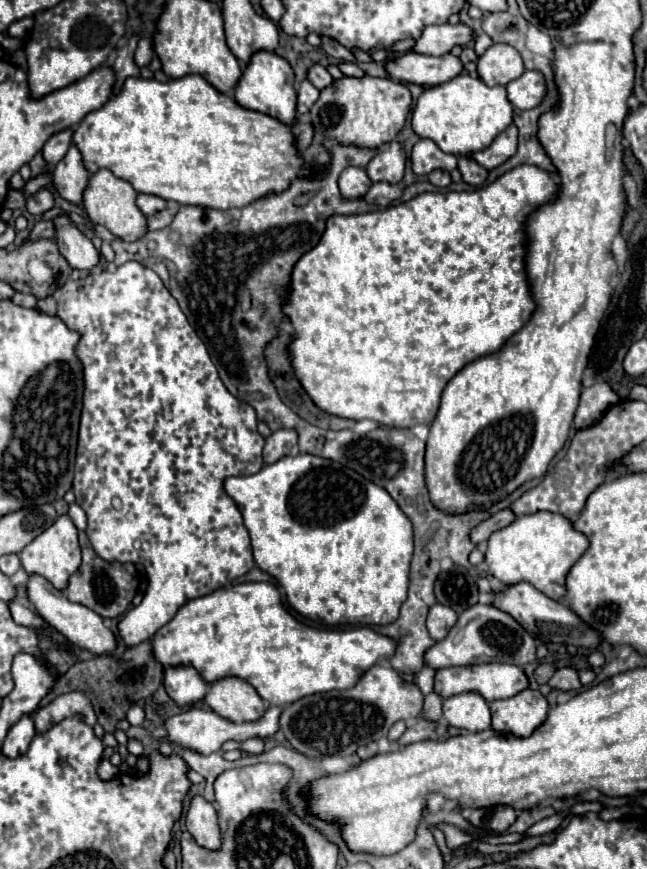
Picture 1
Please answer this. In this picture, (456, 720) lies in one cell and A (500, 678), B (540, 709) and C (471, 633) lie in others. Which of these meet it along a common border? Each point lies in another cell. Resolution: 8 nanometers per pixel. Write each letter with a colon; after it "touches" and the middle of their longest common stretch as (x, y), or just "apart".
A: touches (468, 691)
B: touches (490, 714)
C: apart

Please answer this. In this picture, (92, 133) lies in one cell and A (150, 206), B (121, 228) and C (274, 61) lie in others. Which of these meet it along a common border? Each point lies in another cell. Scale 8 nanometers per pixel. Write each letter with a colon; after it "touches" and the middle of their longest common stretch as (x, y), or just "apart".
A: touches (153, 195)
B: touches (117, 177)
C: touches (259, 111)

